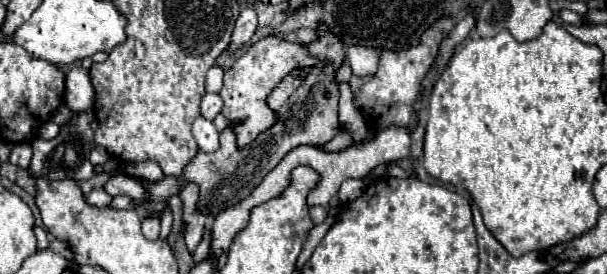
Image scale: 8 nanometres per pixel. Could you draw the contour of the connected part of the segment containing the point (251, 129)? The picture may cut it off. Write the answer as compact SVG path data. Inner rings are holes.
M269 36L269 38L255 42L235 62L235 66L225 72L223 88L219 92L219 96L225 102L221 114L229 120L239 148L245 148L247 144L251 144L261 132L269 130L277 122L277 112L273 112L269 104L265 104L269 92L273 92L273 88L277 88L277 84L281 84L281 80L289 76L289 72L297 68L313 68L313 64L317 64L317 58L309 56L303 44L287 42L277 36Z

